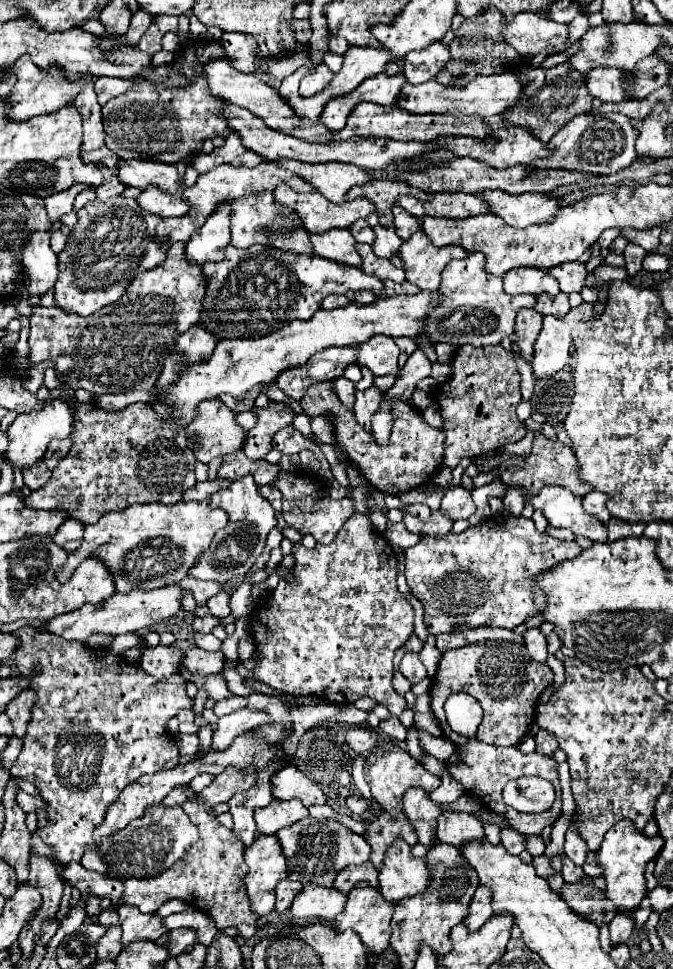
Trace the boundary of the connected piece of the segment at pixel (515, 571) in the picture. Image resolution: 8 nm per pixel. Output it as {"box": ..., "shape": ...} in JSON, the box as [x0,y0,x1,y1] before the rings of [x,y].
{"box":[405,515,581,637],"shape":[[[493,515],[459,535],[447,533],[443,539],[429,535],[421,537],[417,545],[405,549],[405,577],[413,589],[413,595],[421,601],[425,609],[423,621],[429,633],[435,637],[441,633],[475,627],[515,629],[527,617],[535,617],[539,611],[543,611],[543,603],[547,603],[535,577],[579,553],[581,547],[575,541],[559,541],[547,533],[539,533],[531,519],[515,515]]]}

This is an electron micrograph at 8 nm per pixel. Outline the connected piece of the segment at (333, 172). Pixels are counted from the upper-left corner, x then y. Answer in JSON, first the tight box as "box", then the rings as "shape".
{"box":[275,159,371,203],"shape":[[[279,159],[275,163],[295,175],[299,175],[301,179],[305,179],[315,191],[325,195],[331,203],[343,203],[345,193],[353,185],[363,185],[371,179],[365,169],[355,167],[355,165],[347,165],[347,163],[333,161],[333,163],[311,165],[311,163],[287,161],[287,159]]]}

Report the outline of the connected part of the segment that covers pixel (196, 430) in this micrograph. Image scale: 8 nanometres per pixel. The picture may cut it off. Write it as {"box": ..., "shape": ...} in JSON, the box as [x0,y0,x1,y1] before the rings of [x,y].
{"box":[187,399,247,463],"shape":[[[217,399],[203,401],[197,415],[187,425],[189,447],[197,461],[209,463],[213,457],[235,453],[243,447],[247,431],[235,423],[235,415]]]}

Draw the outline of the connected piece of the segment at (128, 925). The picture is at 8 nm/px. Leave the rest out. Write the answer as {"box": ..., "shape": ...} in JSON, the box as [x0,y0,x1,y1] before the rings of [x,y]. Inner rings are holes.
{"box":[117,905,167,947],"shape":[[[119,905],[117,909],[121,917],[121,929],[123,929],[123,947],[127,947],[131,941],[137,939],[159,939],[167,933],[167,927],[163,925],[163,919],[155,913],[141,913],[137,907],[131,905]]]}

